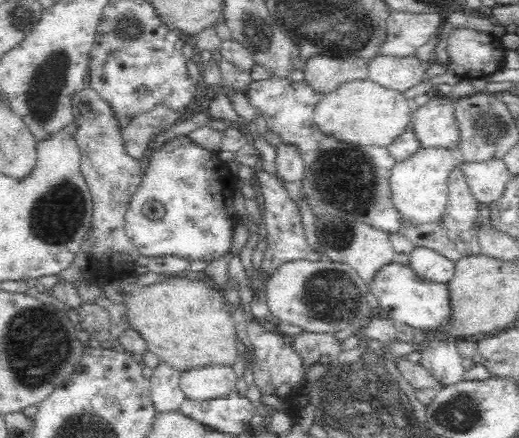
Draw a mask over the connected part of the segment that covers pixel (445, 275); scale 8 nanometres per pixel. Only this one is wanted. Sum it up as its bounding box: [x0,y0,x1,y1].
[409,247,455,283]

